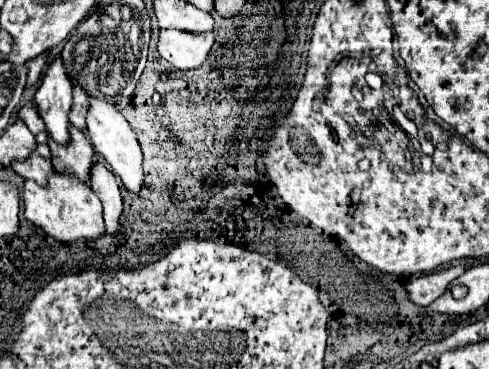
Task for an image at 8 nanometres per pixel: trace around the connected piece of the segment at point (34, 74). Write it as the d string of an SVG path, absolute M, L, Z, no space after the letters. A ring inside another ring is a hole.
M45 51L45 53L41 53L41 55L37 55L35 59L31 59L31 61L25 63L25 67L29 69L29 75L27 75L27 87L37 85L37 81L39 81L41 75L43 75L43 71L47 69L47 59L49 59L49 53Z

